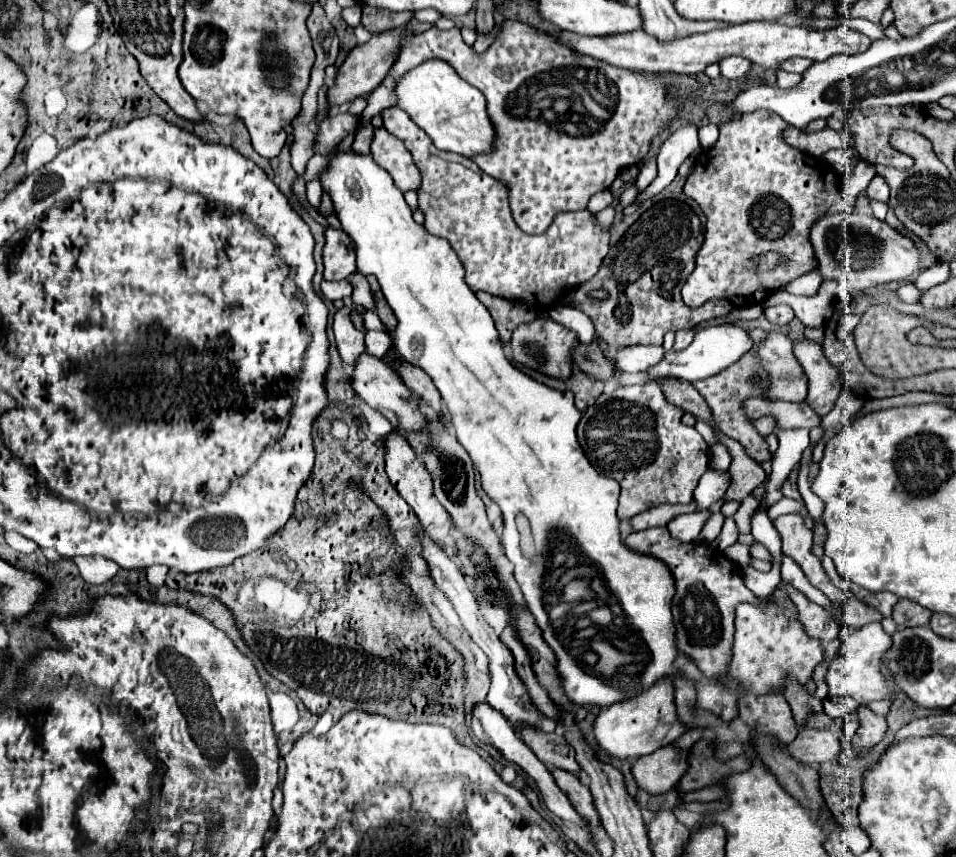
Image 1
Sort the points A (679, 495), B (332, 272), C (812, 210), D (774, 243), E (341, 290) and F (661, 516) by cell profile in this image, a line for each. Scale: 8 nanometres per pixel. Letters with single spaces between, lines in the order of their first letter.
A
B
C D
E
F

